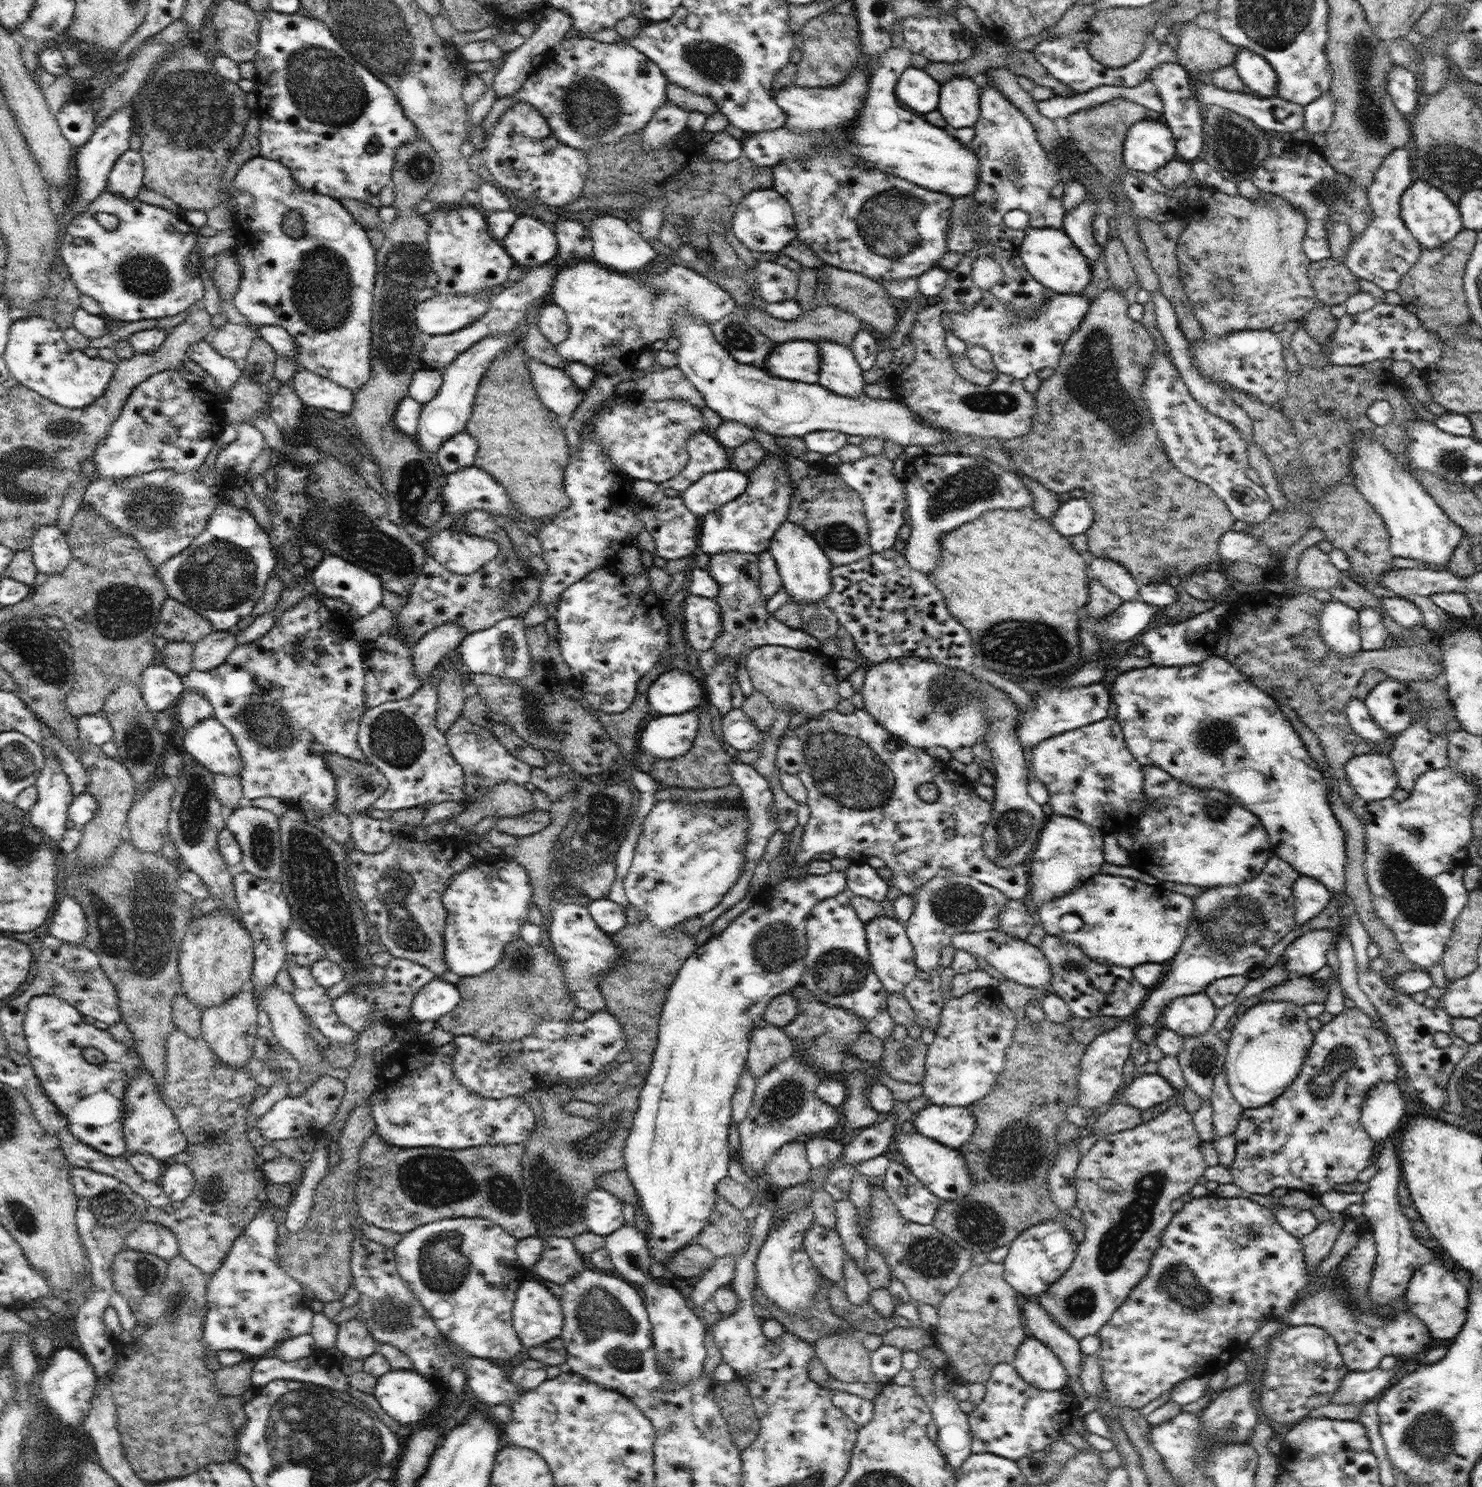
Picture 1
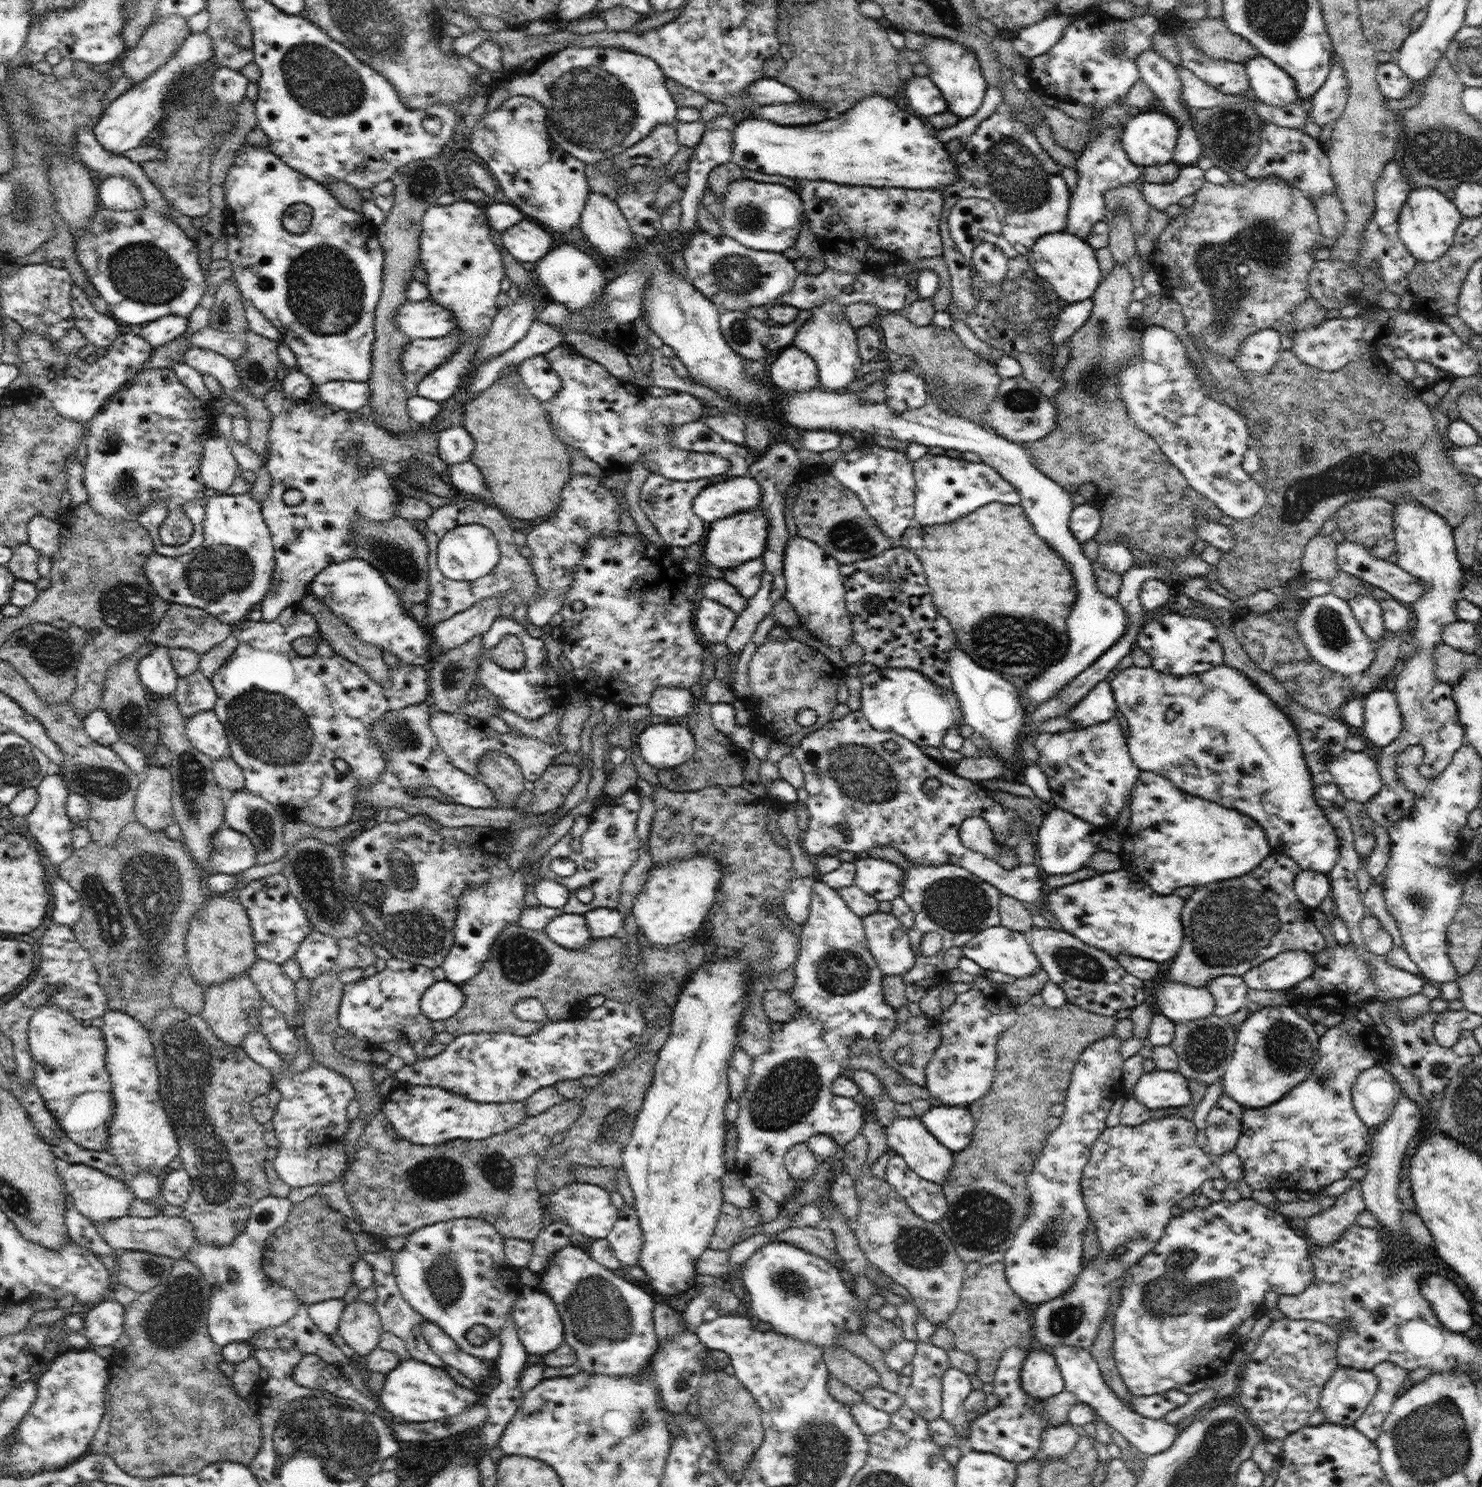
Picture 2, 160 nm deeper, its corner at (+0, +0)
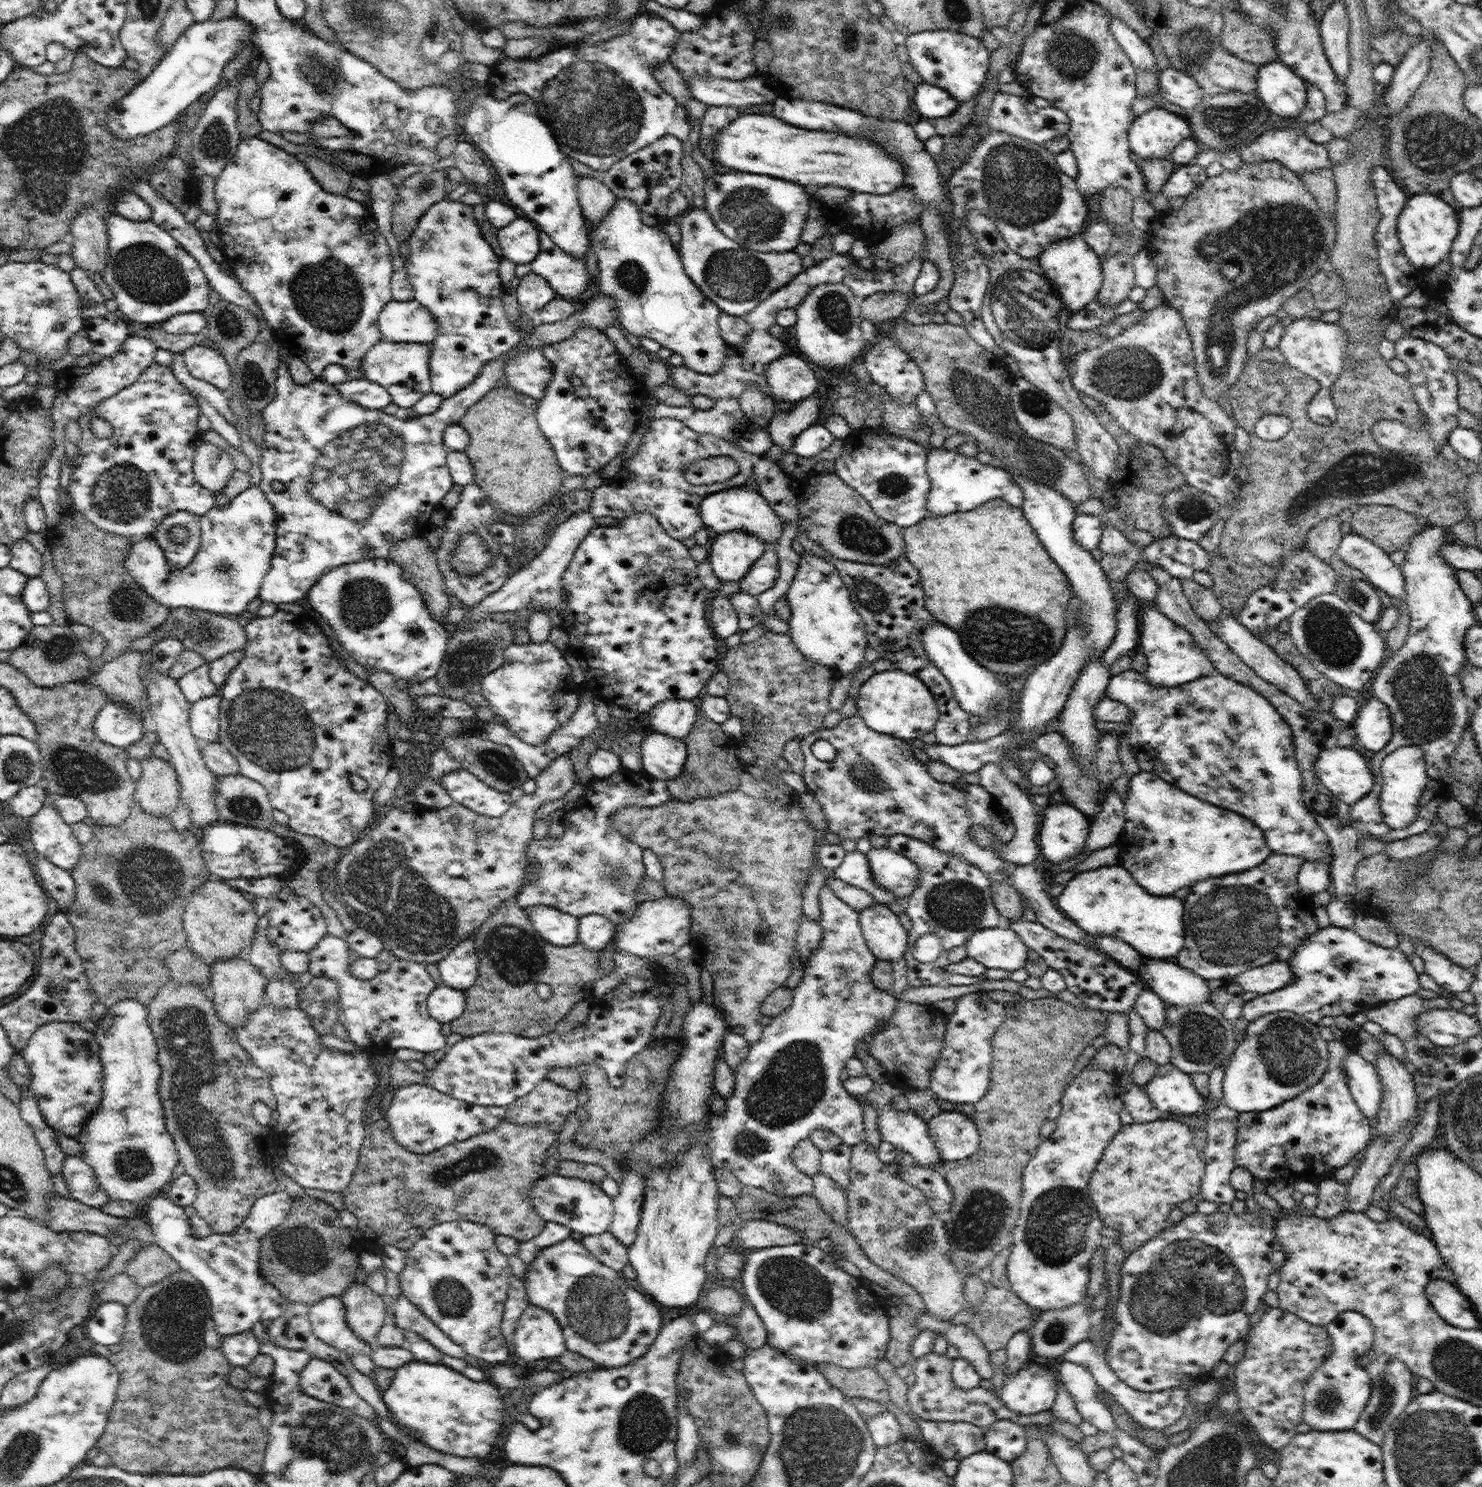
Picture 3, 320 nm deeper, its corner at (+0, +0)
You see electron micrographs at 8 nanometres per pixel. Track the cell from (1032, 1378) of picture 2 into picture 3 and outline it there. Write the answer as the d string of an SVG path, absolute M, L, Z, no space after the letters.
M1031 1364L1004 1377L1001 1401L1012 1412L1024 1416L1052 1410L1057 1399L1056 1377L1041 1364Z

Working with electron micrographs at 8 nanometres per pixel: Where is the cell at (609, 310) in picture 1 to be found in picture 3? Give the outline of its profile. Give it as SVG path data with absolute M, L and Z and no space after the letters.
M539 231L539 237L540 252L530 263L531 272L542 276L546 282L550 283L550 286L557 292L557 296L576 301L577 296L586 290L588 284L593 282L589 278L585 259L574 258L571 254L564 252L544 231Z

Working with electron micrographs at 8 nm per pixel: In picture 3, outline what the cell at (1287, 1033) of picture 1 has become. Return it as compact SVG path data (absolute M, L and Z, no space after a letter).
M1293 1012L1268 1013L1250 1022L1240 1036L1231 1061L1224 1069L1222 1104L1239 1113L1268 1111L1314 1086L1326 1072L1328 1063L1328 1043L1320 1035L1319 1025Z

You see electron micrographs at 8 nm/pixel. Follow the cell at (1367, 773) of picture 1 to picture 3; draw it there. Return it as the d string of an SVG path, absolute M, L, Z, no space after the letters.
M1330 748L1320 752L1314 770L1320 782L1336 797L1351 806L1362 800L1373 787L1369 760L1354 748Z

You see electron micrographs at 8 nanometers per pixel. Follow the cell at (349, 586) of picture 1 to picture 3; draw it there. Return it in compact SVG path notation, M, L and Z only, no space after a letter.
M374 557L341 564L321 575L305 602L332 627L348 656L366 669L376 668L406 683L436 677L451 630L431 616L424 597L415 584L404 580L396 561Z

